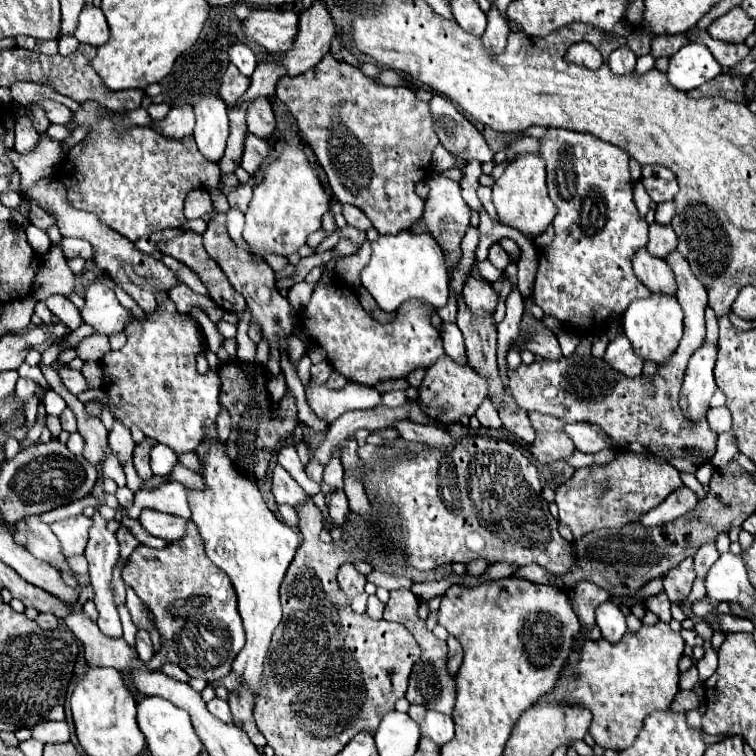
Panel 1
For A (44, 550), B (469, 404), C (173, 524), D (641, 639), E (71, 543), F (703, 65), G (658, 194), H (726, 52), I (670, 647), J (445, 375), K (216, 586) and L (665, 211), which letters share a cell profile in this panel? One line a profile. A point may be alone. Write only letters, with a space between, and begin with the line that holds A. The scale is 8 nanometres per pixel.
A
B J
C
D I
E
F
G
H
K
L

